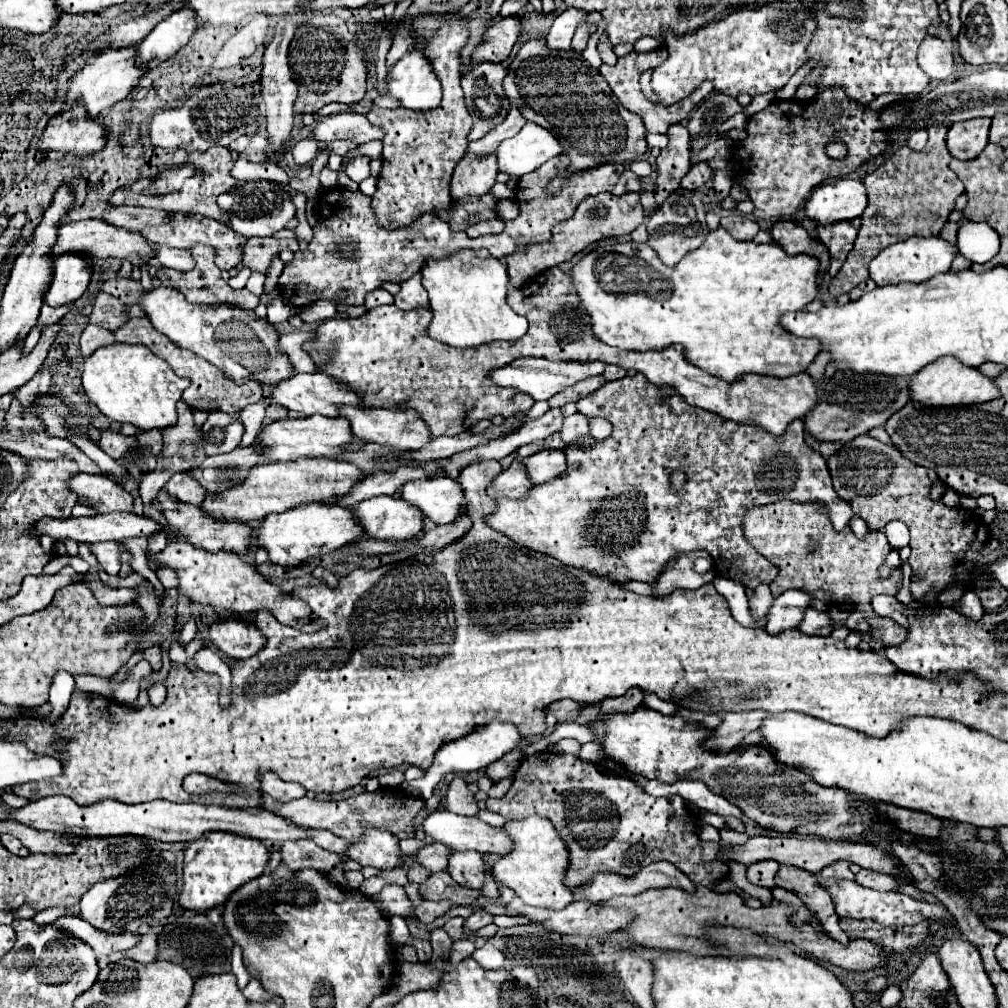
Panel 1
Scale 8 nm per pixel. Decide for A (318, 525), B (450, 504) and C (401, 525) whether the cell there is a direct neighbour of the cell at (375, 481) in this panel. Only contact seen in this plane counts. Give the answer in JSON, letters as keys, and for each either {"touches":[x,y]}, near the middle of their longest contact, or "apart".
{"A":{"touches":[340,505]},"B":{"touches":[411,481]},"C":{"touches":[377,495]}}

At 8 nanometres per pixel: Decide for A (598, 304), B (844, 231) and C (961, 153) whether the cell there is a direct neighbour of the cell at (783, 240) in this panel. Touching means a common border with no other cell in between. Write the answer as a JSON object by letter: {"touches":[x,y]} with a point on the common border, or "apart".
{"A":{"touches":[797,253]},"B":{"touches":[828,252]},"C":"apart"}

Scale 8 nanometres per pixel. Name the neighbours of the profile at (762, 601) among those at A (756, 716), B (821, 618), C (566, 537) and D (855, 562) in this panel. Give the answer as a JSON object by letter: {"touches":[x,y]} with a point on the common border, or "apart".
{"A":"apart","B":"apart","C":{"touches":[761,584]},"D":{"touches":[770,591]}}

